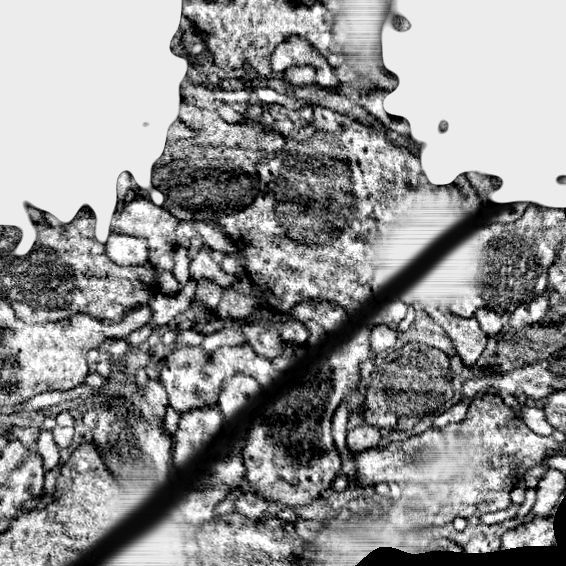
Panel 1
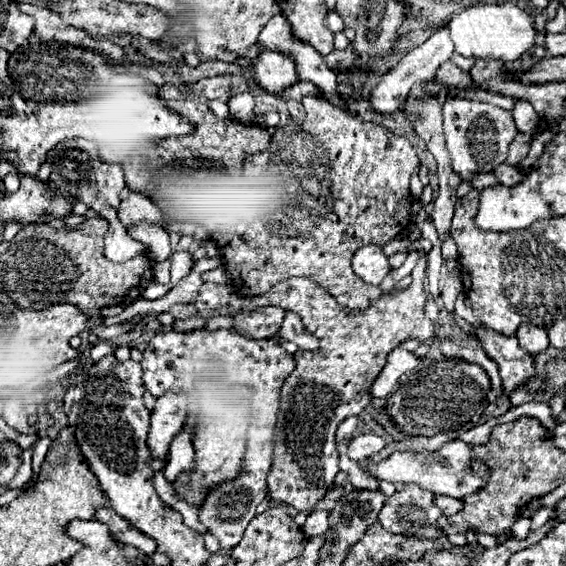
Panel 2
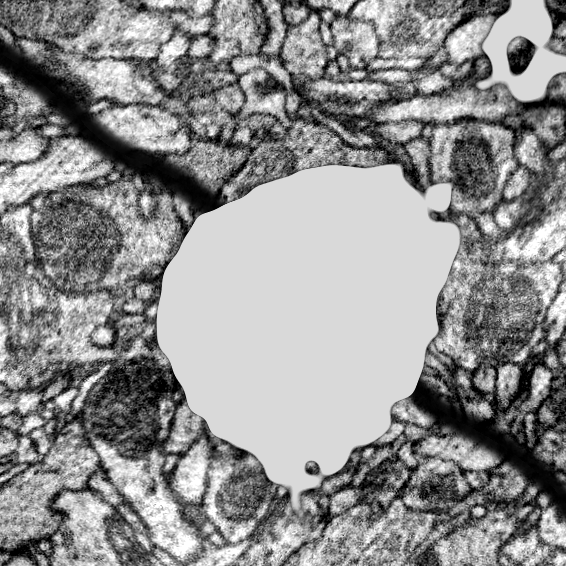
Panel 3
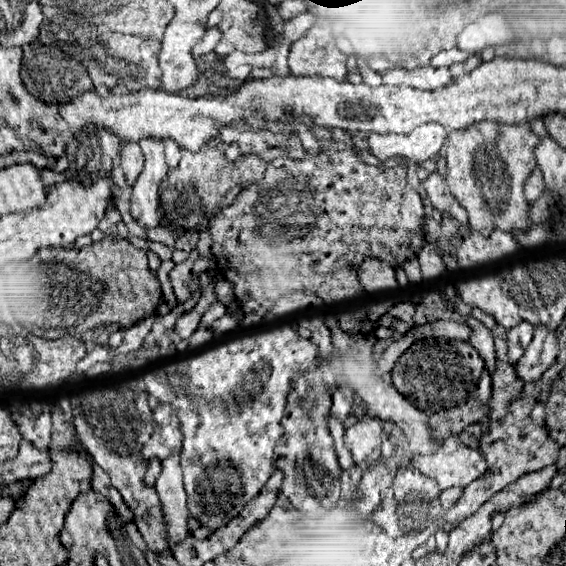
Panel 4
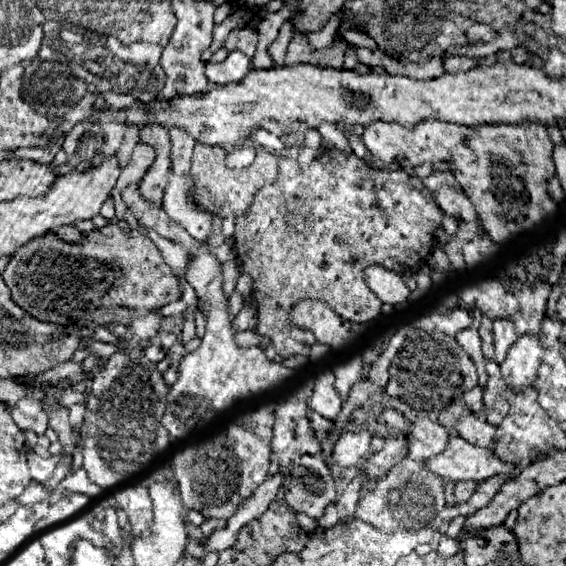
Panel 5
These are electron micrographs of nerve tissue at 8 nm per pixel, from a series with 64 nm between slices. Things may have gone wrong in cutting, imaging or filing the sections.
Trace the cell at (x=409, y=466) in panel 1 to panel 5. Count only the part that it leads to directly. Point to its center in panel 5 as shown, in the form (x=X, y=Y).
(x=460, y=462)

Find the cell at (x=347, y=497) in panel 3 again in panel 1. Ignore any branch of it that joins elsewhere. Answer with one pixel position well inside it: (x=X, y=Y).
(x=306, y=527)

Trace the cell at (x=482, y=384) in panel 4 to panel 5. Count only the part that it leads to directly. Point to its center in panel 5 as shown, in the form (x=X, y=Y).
(x=475, y=397)

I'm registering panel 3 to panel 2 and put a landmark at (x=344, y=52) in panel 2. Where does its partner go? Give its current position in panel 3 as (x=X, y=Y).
(x=332, y=77)

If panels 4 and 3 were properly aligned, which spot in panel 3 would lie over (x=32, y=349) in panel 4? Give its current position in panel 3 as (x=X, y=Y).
(x=57, y=307)

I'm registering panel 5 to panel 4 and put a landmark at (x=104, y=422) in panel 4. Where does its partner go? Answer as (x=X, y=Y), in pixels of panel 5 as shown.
(x=118, y=457)

